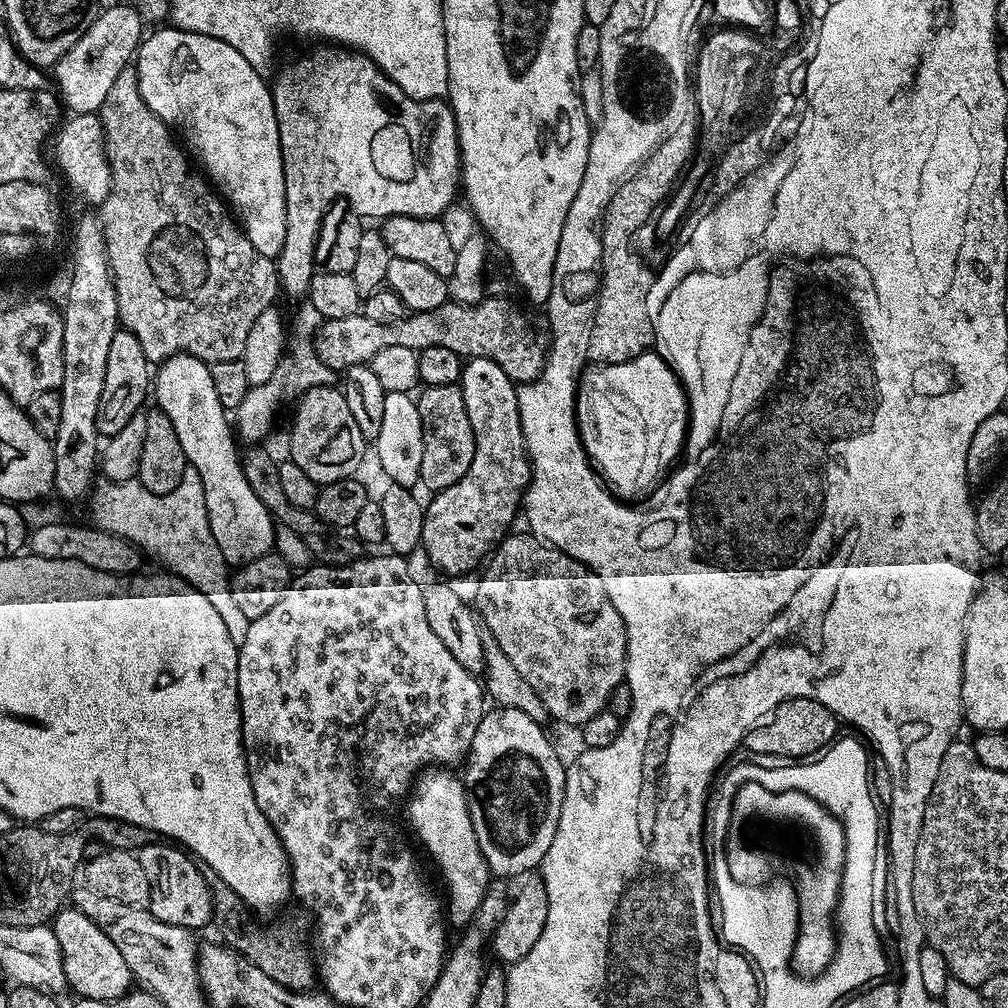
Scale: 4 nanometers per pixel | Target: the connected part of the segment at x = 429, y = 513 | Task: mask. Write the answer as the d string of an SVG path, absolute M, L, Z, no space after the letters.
M474 356L465 363L459 385L466 402L466 414L470 414L470 426L474 430L474 462L470 462L470 470L466 470L466 474L462 474L454 486L446 486L446 490L435 493L431 497L432 501L427 501L420 539L433 569L441 568L448 578L475 573L485 563L490 550L495 549L509 535L511 528L508 527L516 512L518 516L521 511L524 493L532 481L532 463L528 461L518 414L517 385L506 374L506 370L502 370L502 366L490 358Z

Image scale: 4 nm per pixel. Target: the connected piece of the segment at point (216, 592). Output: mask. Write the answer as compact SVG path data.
M189 466L183 472L182 481L168 494L153 494L138 478L132 477L103 483L98 489L95 487L91 498L91 523L95 527L126 538L145 555L150 554L160 560L168 567L165 569L212 601L214 610L221 614L230 638L237 646L246 640L250 620L233 596L230 568L225 564L222 552L210 532L205 490L196 470Z

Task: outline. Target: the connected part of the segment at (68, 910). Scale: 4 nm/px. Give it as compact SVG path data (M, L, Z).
M65 906L54 917L54 929L61 947L61 962L65 970L67 987L76 991L77 997L85 1000L117 1000L133 987L134 977L126 958L118 954L118 946L86 918L74 906Z

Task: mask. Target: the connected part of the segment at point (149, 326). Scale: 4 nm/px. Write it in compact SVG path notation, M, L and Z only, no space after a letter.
M125 70L122 74L118 74L118 82L110 86L110 94L106 94L106 102L101 106L98 115L104 127L104 148L108 152L108 165L112 171L112 192L104 199L104 203L99 205L98 215L100 227L104 229L108 265L116 287L118 314L123 331L134 334L134 338L138 338L138 346L142 346L142 354L146 354L149 362L163 362L178 355L179 352L188 352L209 365L223 360L241 359L246 338L249 337L250 328L257 321L258 314L277 303L276 292L281 291L277 261L271 256L263 256L258 254L258 250L254 250L254 246L248 241L248 235L234 219L229 205L217 195L213 185L199 171L196 173L192 169L193 161L189 153L181 147L176 136L172 137L173 129L161 121L158 114L150 111L146 102L143 101L135 71Z

